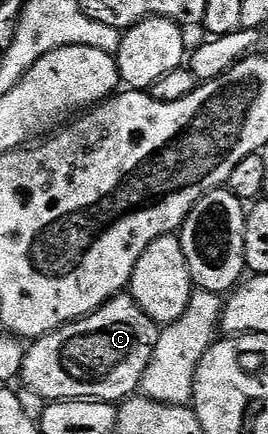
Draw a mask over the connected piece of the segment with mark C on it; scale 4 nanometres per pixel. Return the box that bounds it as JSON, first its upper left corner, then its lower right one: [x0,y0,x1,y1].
[23,293,161,403]

